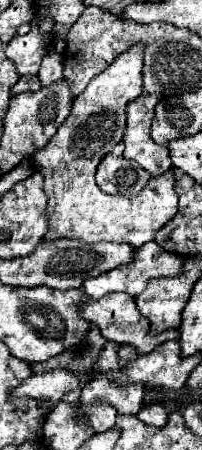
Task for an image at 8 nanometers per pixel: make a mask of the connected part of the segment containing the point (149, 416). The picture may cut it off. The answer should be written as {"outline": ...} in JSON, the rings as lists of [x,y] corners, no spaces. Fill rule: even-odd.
{"outline":[[[145,404],[143,408],[141,408],[141,412],[137,414],[137,418],[139,420],[143,420],[145,424],[151,424],[151,426],[159,426],[159,428],[163,428],[165,424],[167,424],[167,412],[165,412],[165,408],[161,406],[161,404]]]}

